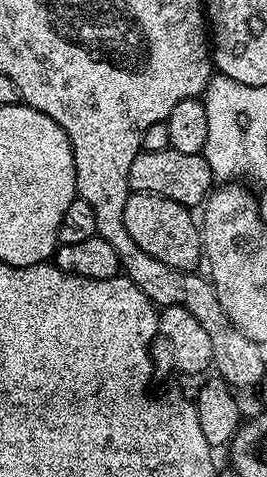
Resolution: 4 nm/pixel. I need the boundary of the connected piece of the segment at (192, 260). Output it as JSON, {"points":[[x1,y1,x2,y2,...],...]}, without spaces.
{"points":[[132,192,125,202,125,230,129,230,129,238,133,238,145,254,157,258,157,262,165,262,165,266,182,272,198,269,203,256,201,228,196,217,194,220,191,216,194,216,192,209,184,204,148,192]]}

